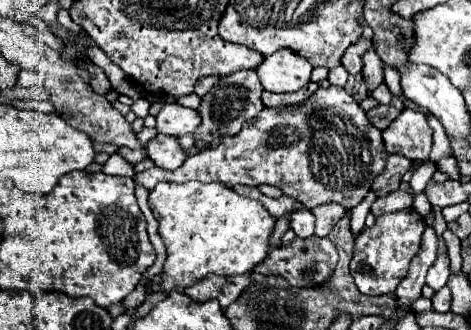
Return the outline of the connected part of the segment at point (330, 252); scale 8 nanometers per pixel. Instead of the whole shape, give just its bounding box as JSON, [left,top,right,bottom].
[254,236,338,288]

